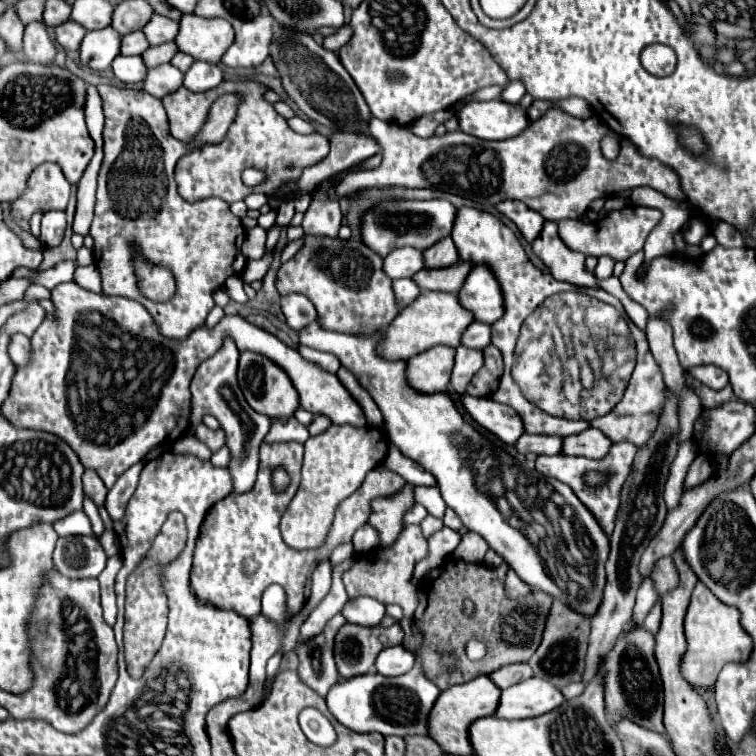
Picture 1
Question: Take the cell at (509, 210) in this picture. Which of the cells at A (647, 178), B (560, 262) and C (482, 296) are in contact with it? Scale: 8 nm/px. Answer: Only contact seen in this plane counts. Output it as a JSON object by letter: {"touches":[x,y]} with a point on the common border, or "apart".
{"A":{"touches":[523,204]},"B":{"touches":[538,232]},"C":"apart"}

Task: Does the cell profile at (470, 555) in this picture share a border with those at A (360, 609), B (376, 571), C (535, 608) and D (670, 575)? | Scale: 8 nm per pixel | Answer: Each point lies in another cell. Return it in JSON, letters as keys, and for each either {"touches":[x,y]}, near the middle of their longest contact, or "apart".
{"A":"apart","B":"apart","C":{"touches":[465,561]},"D":"apart"}

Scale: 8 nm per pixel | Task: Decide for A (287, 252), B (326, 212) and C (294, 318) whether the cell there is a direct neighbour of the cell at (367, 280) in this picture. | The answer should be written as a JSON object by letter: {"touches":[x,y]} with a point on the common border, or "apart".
{"A":{"touches":[296,252]},"B":{"touches":[321,237]},"C":{"touches":[308,299]}}

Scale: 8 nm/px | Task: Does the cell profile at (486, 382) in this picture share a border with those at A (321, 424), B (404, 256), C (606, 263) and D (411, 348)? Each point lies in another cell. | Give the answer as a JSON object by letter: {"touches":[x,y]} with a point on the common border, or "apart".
{"A":"apart","B":"apart","C":"apart","D":"apart"}

